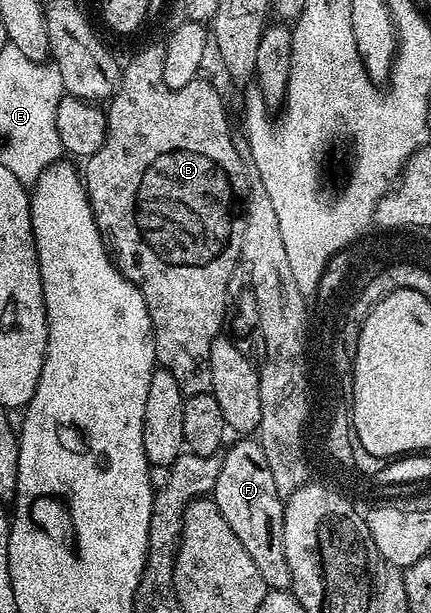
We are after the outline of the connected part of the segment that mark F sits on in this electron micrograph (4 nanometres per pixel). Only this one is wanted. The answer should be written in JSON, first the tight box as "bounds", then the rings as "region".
{"bounds":[212,439,292,590],"region":[[[238,439],[228,449],[222,453],[222,466],[212,499],[216,507],[220,507],[220,515],[224,515],[236,539],[240,539],[244,551],[248,551],[252,563],[256,563],[267,590],[289,590],[292,571],[288,571],[288,559],[284,559],[284,498],[276,491],[268,458],[254,439]]]}

